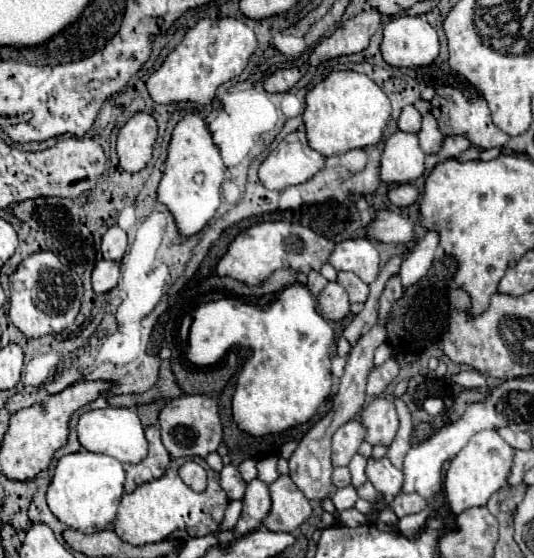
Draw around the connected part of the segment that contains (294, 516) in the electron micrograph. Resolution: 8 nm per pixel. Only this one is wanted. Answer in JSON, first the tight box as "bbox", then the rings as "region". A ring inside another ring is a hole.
{"bbox":[263,476,311,532],"region":[[[279,476],[269,490],[273,504],[263,526],[271,532],[295,532],[311,516],[309,500],[289,476]]]}

